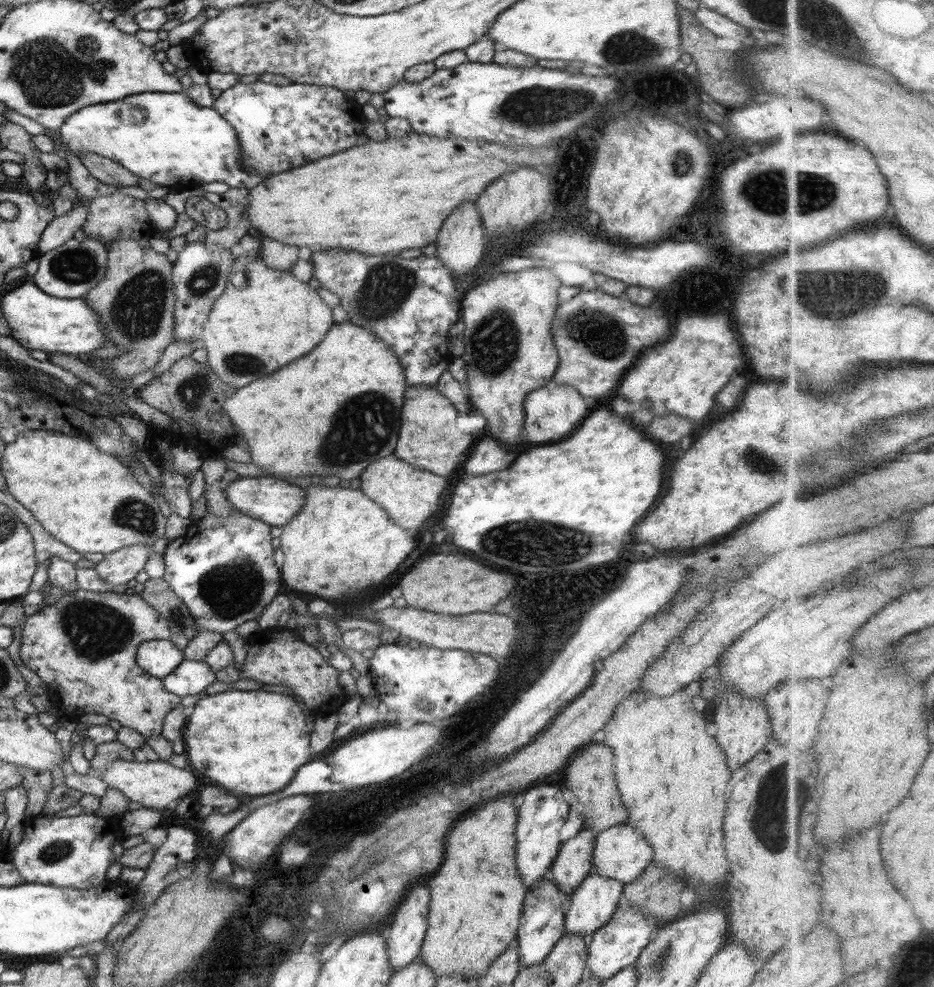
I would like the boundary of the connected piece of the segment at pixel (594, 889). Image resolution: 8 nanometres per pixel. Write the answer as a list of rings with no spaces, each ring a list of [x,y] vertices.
[[[591,872],[570,895],[570,908],[565,913],[565,935],[574,933],[584,938],[604,926],[622,901],[623,884],[600,873]]]

